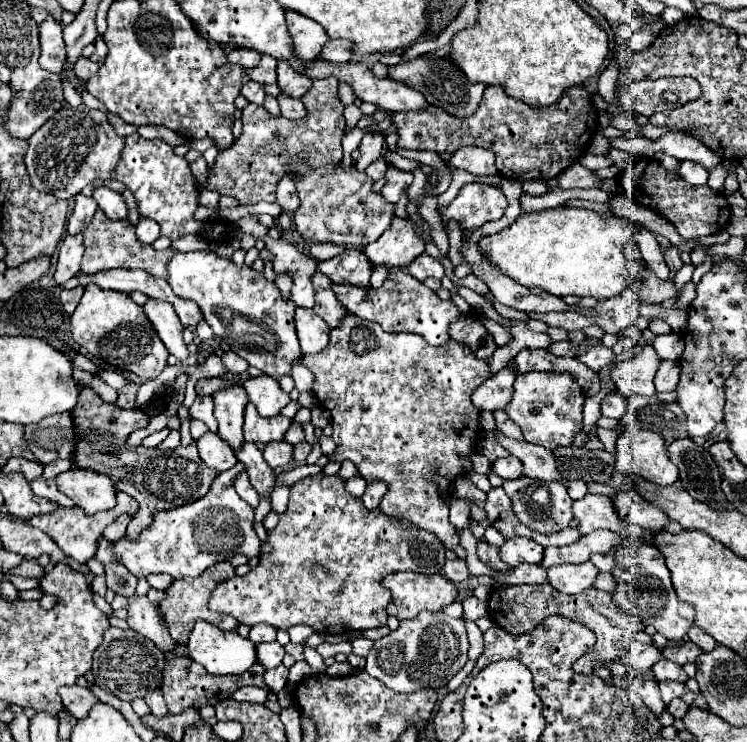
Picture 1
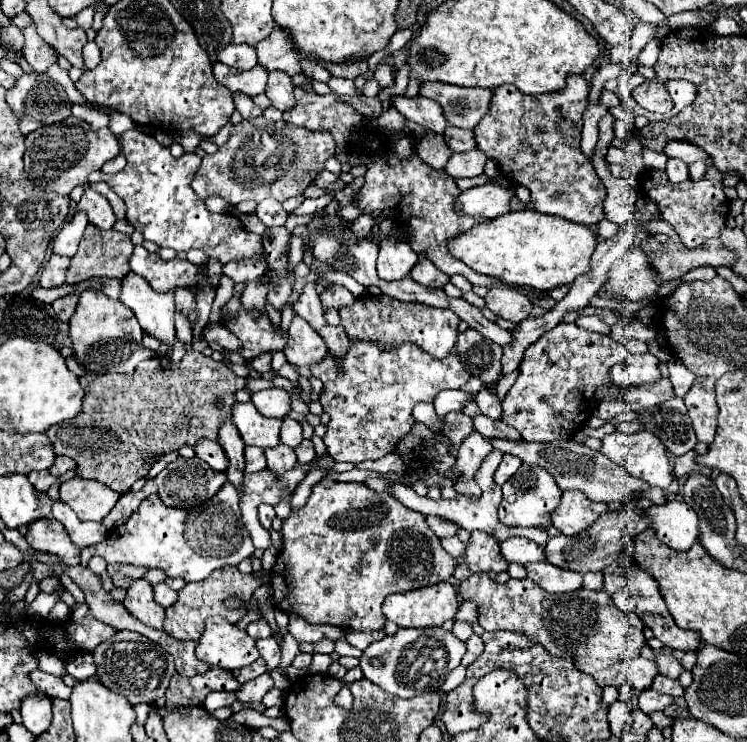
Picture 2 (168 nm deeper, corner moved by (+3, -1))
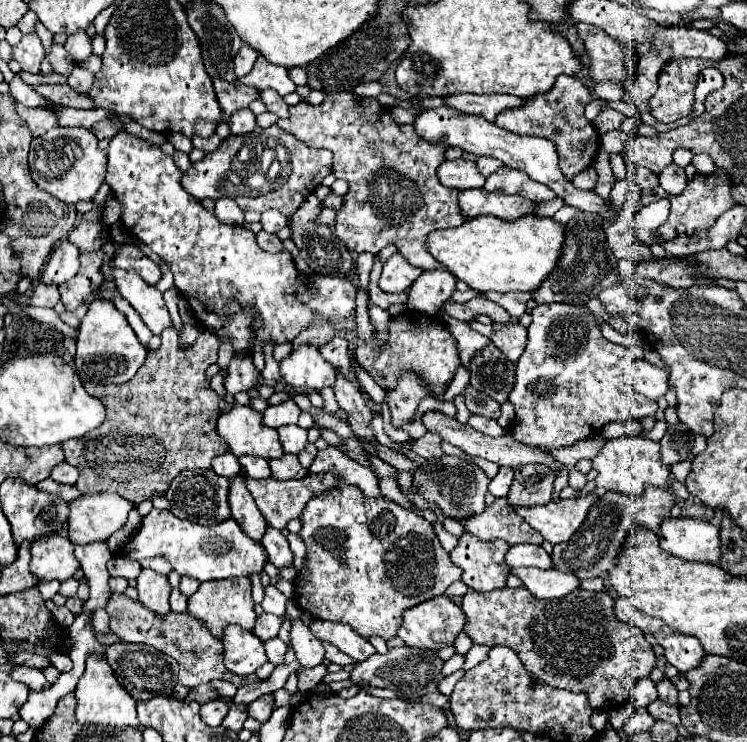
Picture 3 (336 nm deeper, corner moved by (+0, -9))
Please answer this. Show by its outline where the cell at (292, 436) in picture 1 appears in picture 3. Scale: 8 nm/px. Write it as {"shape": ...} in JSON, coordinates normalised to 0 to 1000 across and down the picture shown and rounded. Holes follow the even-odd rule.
{"shape":[[[380,573],[372,578],[380,611],[402,611],[410,602],[410,578],[399,573]]]}

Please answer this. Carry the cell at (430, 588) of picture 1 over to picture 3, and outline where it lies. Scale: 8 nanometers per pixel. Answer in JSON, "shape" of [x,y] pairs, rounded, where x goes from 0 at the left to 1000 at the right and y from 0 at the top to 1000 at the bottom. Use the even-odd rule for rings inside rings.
{"shape":[[[589,802],[562,815],[554,815],[552,821],[544,821],[538,842],[533,848],[533,858],[549,872],[570,872],[586,877],[608,864],[608,858],[621,848],[621,840],[624,840],[624,829],[618,826],[618,821],[602,805]]]}

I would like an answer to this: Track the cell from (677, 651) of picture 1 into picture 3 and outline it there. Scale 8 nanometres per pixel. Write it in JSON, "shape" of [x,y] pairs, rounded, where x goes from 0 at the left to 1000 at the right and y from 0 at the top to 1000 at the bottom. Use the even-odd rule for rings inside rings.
{"shape":[[[889,912],[878,926],[881,926],[881,939],[884,939],[884,942],[897,945],[897,947],[908,947],[908,931],[905,931],[905,923],[902,923],[894,912]]]}

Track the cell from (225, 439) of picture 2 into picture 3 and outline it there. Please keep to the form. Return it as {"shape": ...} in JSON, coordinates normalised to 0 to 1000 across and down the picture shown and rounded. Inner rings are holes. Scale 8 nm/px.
{"shape":[[[327,635],[319,637],[311,646],[305,675],[308,675],[311,697],[321,705],[321,710],[327,713],[327,718],[332,724],[337,724],[340,729],[348,729],[351,718],[356,716],[356,702],[353,702],[351,691],[345,689],[340,670],[329,659],[329,640],[327,640]]]}

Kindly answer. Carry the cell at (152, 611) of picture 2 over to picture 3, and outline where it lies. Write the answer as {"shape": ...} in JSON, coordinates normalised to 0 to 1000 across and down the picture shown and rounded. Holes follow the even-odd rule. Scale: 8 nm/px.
{"shape":[[[190,767],[182,786],[185,786],[182,794],[185,794],[185,802],[187,802],[185,810],[195,821],[209,826],[212,832],[222,832],[228,826],[225,805],[228,805],[228,796],[230,796],[222,778],[206,772],[203,767]]]}

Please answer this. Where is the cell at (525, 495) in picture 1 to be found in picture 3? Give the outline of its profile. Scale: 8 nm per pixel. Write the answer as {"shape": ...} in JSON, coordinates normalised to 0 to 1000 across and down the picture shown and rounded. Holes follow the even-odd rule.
{"shape":[[[699,627],[688,632],[688,648],[677,667],[683,683],[731,681],[742,662],[742,635],[728,627]]]}

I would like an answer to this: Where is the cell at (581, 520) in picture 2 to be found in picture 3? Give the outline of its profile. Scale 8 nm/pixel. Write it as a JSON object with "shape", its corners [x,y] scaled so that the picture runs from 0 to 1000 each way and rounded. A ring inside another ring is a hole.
{"shape":[[[790,664],[784,670],[736,675],[736,681],[691,686],[691,691],[704,699],[718,716],[723,716],[731,729],[744,735],[760,729],[774,716],[798,673],[801,667]]]}

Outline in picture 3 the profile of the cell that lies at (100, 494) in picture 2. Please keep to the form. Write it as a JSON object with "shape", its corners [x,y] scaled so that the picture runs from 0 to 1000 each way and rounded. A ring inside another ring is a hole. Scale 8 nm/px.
{"shape":[[[155,664],[107,667],[91,678],[91,726],[102,735],[120,729],[142,729],[158,716],[179,681]]]}

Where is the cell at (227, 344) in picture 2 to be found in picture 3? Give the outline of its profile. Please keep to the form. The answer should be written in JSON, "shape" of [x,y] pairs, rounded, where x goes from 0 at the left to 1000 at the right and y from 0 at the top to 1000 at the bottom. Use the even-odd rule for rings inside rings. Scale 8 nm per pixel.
{"shape":[[[327,473],[308,484],[300,522],[308,532],[313,532],[319,527],[332,527],[332,524],[343,522],[343,511],[345,511],[345,500],[337,489],[337,478],[332,473]]]}

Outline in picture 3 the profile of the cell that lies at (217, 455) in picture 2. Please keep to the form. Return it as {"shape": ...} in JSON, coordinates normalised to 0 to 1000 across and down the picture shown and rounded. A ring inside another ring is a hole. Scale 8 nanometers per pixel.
{"shape":[[[300,611],[300,613],[286,616],[284,632],[286,632],[292,640],[303,643],[303,646],[313,646],[313,643],[319,640],[319,635],[321,635],[321,624],[319,624],[319,619],[316,619],[311,611]]]}

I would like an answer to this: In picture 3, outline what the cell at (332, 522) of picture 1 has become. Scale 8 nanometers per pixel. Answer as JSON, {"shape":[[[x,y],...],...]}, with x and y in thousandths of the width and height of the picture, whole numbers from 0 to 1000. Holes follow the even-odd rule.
{"shape":[[[455,651],[452,656],[412,675],[402,694],[402,724],[410,735],[410,753],[404,770],[399,770],[394,780],[391,807],[407,826],[420,834],[463,840],[487,861],[498,856],[522,861],[530,856],[538,840],[538,826],[546,818],[592,802],[610,780],[616,780],[618,770],[602,756],[602,748],[592,740],[581,710],[568,697],[519,673],[503,675],[503,683],[498,683],[501,697],[495,697],[493,673],[495,670],[490,670],[479,656]]]}

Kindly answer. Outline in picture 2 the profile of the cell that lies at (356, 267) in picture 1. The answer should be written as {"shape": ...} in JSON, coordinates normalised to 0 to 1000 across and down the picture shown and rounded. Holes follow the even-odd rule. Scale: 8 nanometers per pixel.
{"shape":[[[440,384],[430,398],[430,411],[432,411],[432,419],[438,416],[456,416],[456,414],[465,414],[475,406],[475,400],[467,395],[467,389],[456,387],[456,384]]]}

